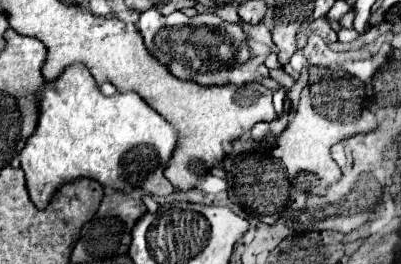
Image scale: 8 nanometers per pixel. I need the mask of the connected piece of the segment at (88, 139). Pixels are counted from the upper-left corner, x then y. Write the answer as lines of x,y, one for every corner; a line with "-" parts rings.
75,65
63,71
63,77
45,83
39,89
37,97
41,105
39,123
35,133
19,153
19,161
25,173
29,197
39,209
49,205
53,193
65,181
75,181
81,177
91,177
99,181
103,187
111,187
117,191
145,189
151,195
171,195
175,191
175,187
165,179
163,171
177,147
179,141
177,131
173,129
171,123
167,123
161,115
157,115
139,95
115,93
113,97
103,97
91,73
83,65

